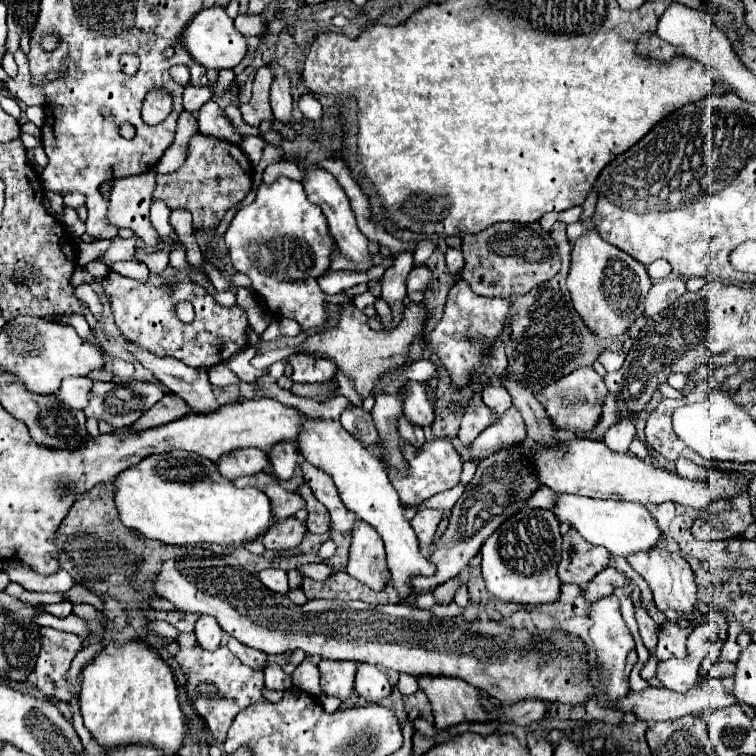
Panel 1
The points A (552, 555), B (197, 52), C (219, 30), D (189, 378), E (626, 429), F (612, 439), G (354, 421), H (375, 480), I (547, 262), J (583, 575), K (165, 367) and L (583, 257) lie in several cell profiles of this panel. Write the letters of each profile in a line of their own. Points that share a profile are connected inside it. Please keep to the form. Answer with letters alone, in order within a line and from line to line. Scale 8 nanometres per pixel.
A
B C
D K
E F
G
H
I
J
L

